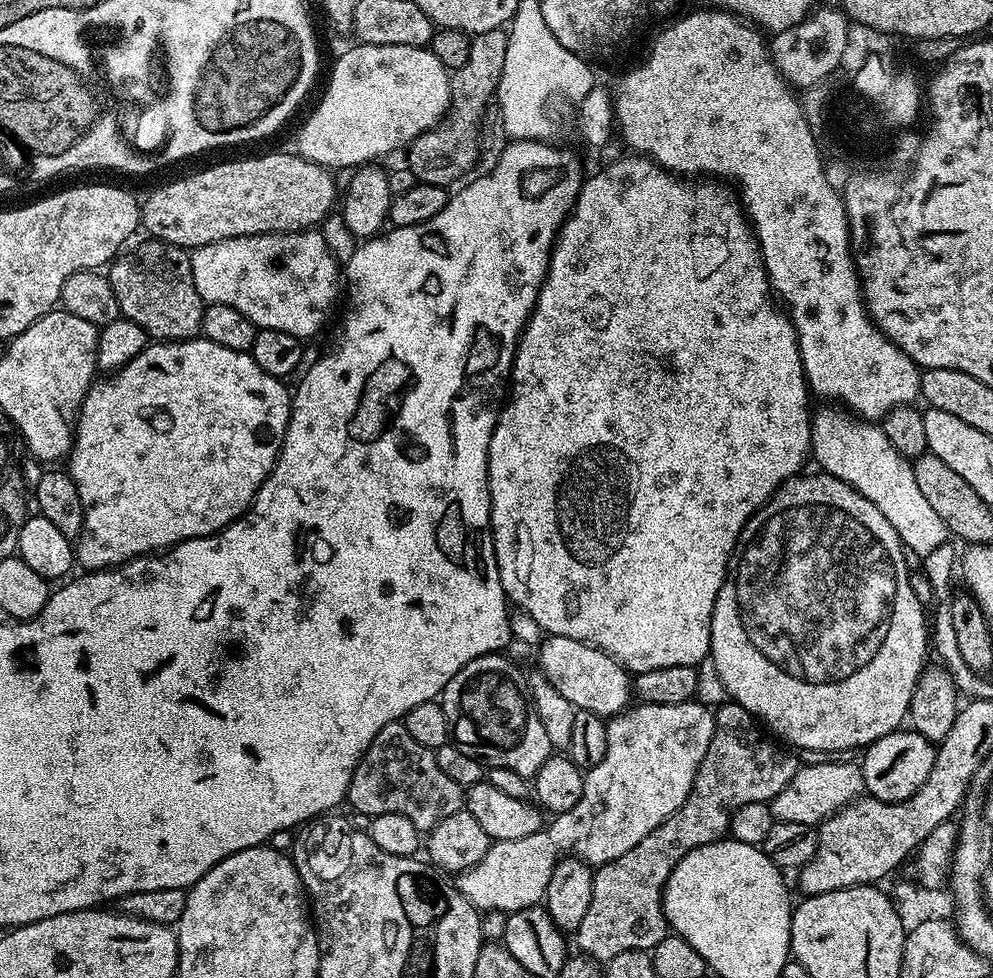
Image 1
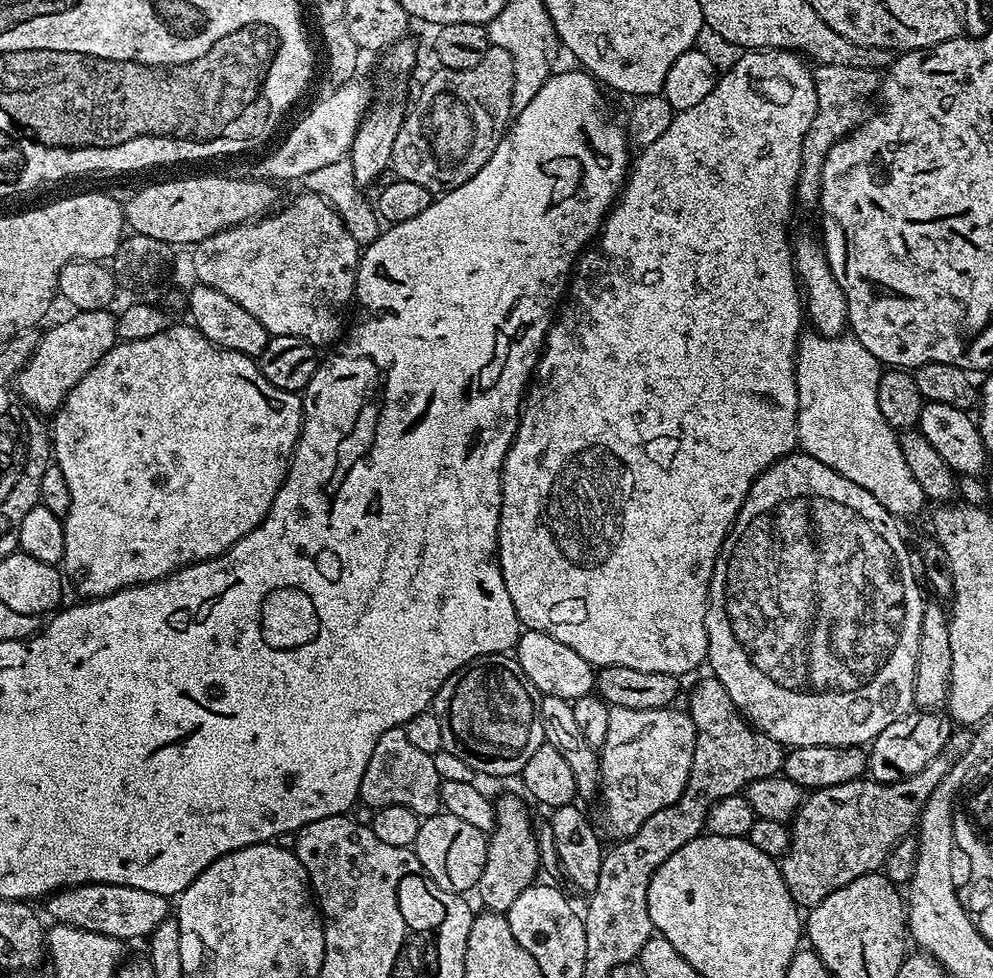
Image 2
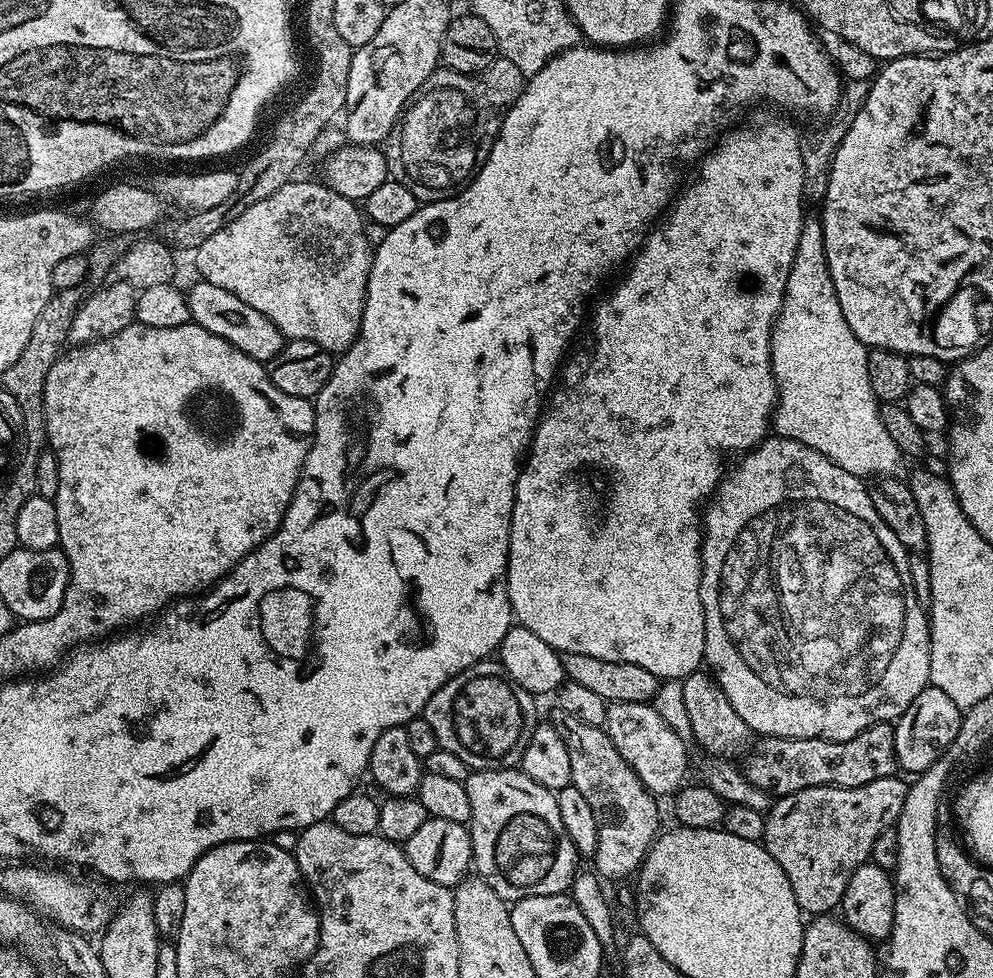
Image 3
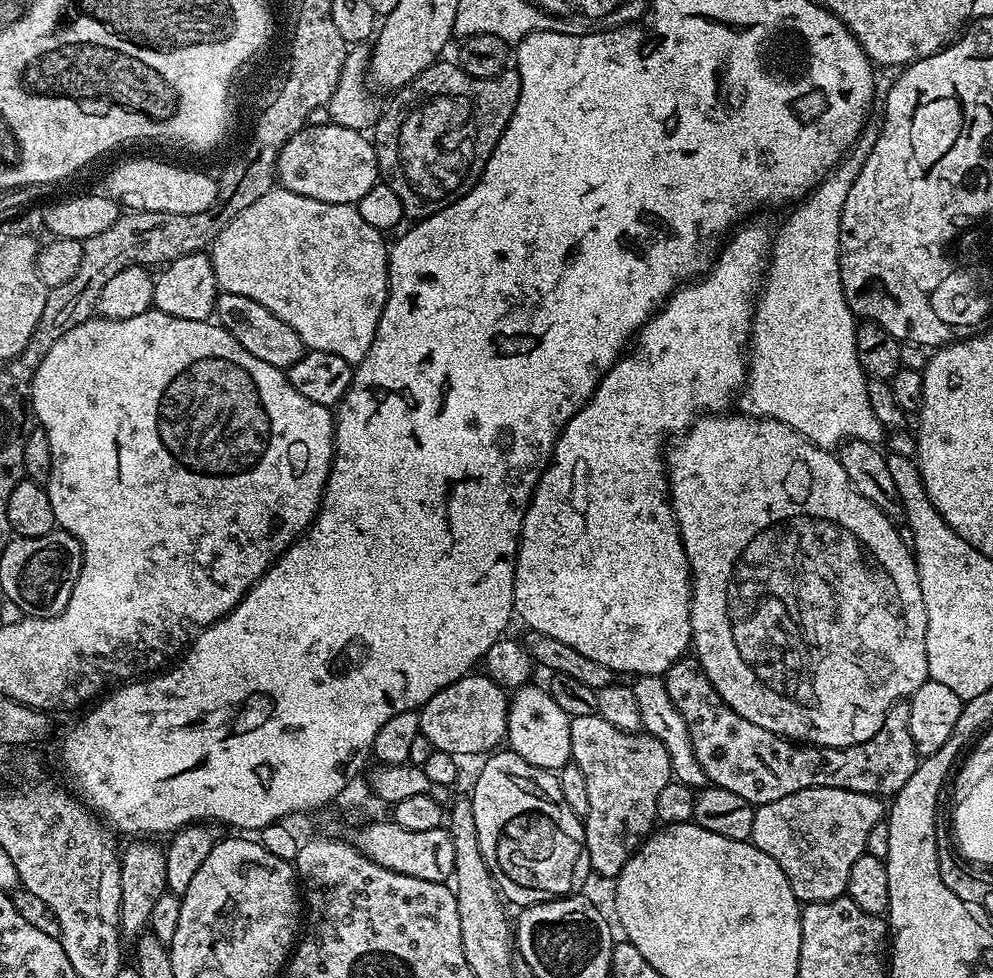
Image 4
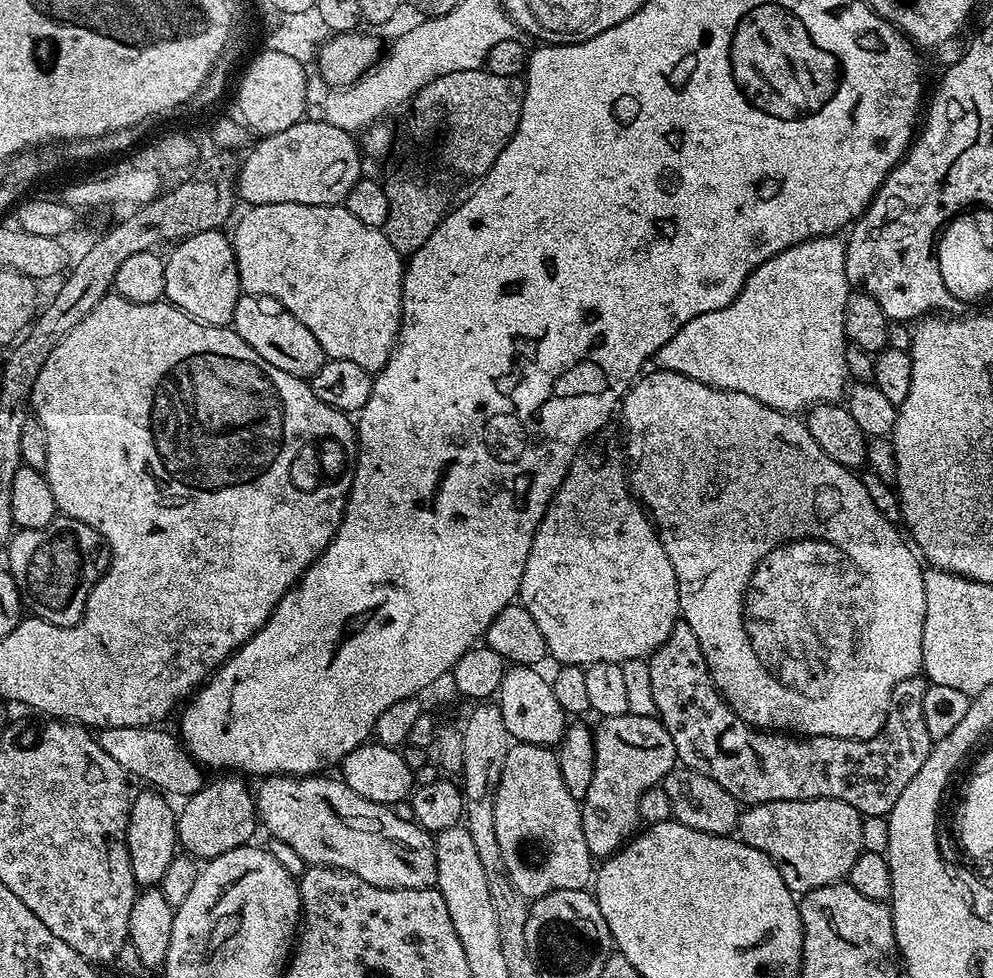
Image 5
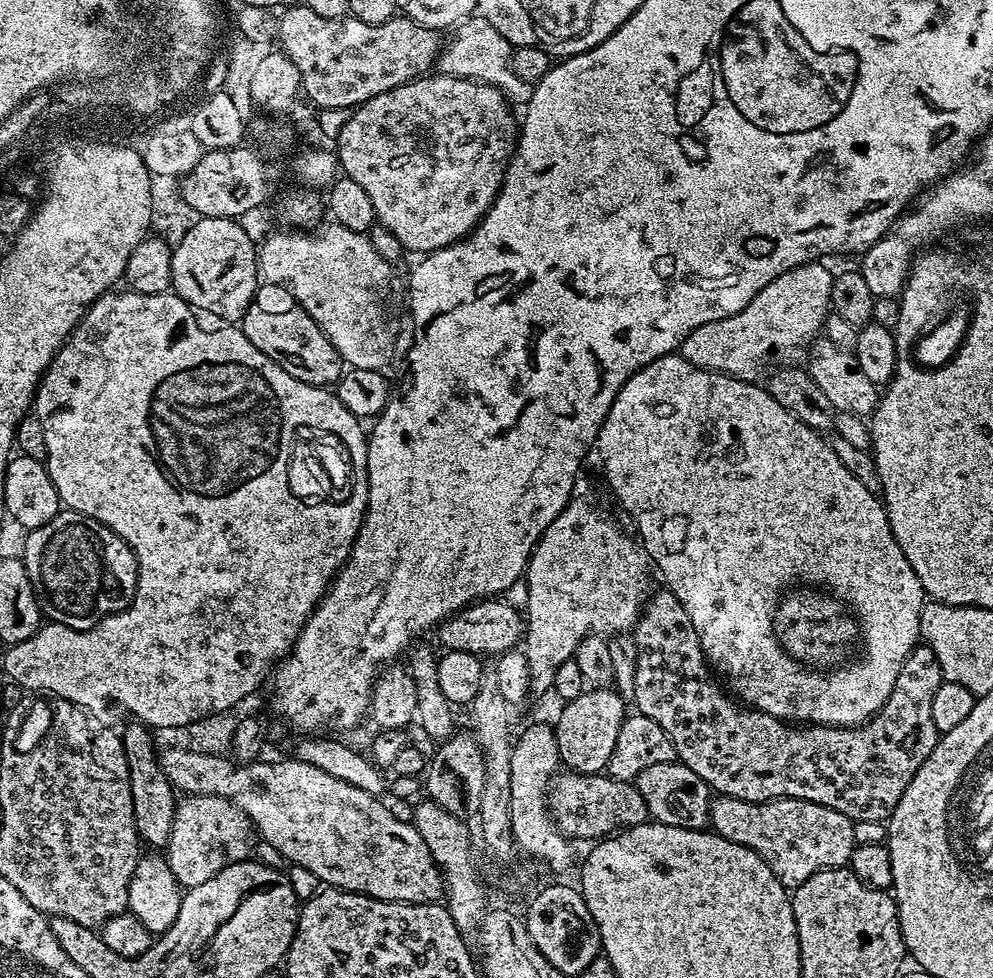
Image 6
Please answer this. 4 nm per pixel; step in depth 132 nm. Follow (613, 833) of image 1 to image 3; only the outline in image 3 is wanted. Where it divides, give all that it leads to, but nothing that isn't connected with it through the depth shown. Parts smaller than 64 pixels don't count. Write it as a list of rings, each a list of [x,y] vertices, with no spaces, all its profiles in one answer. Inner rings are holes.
[[[638,702],[609,704],[604,728],[608,737],[614,742],[618,754],[622,754],[622,758],[626,758],[626,762],[632,767],[634,774],[638,774],[642,786],[653,796],[668,798],[684,787],[686,783],[684,775],[688,772],[688,748],[684,745],[687,744],[685,737],[670,730],[670,726],[666,726],[666,722],[662,722],[662,714],[658,714],[658,710],[652,704],[639,704]]]

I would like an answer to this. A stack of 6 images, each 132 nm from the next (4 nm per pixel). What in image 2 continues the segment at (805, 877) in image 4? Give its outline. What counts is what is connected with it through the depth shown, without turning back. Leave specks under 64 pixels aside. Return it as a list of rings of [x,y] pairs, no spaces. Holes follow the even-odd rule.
[[[953,731],[938,758],[907,780],[880,784],[861,778],[809,791],[801,799],[800,809],[790,821],[788,851],[779,861],[780,873],[797,906],[813,908],[826,894],[834,894],[854,878],[883,869],[892,847],[919,825],[926,800],[934,794],[938,782],[946,778],[946,770],[968,752],[968,736],[964,732],[967,731]]]

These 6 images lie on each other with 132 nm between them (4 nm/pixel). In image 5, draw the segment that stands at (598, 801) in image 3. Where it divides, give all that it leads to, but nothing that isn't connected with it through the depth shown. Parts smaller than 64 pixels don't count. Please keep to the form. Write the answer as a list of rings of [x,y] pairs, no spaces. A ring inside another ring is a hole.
[[[627,712],[621,716],[605,716],[599,721],[599,723],[600,725],[595,725],[592,733],[592,741],[594,742],[594,778],[590,778],[590,790],[586,790],[580,812],[581,828],[585,834],[586,845],[589,847],[589,853],[594,858],[607,858],[612,856],[615,852],[620,851],[620,849],[628,843],[633,833],[641,827],[640,803],[642,802],[642,794],[646,794],[646,790],[657,787],[657,785],[663,781],[665,774],[667,774],[671,768],[677,767],[678,761],[676,758],[676,751],[674,750],[674,742],[670,738],[668,731],[664,729],[664,725],[660,723],[656,716],[635,716],[633,712]]]

